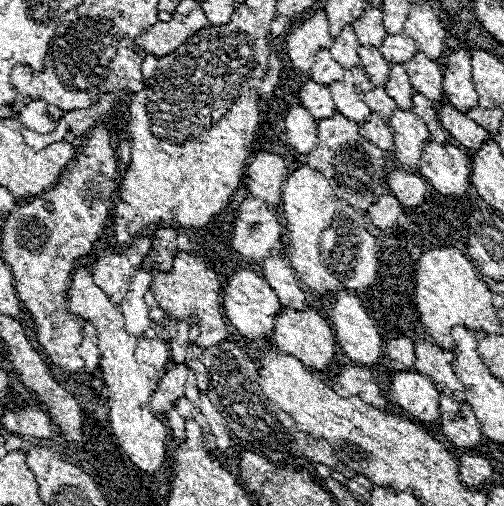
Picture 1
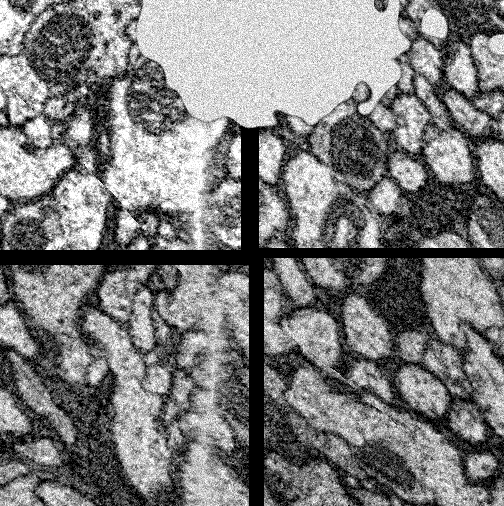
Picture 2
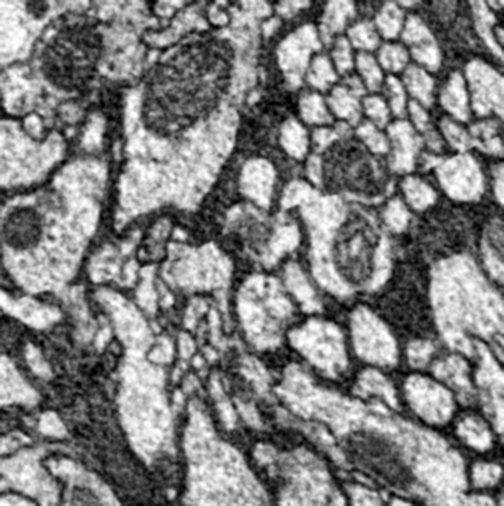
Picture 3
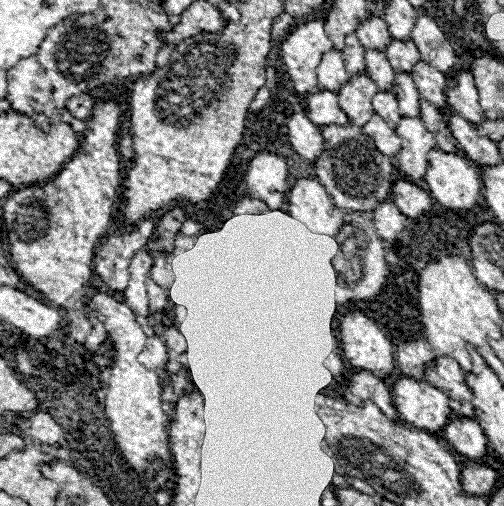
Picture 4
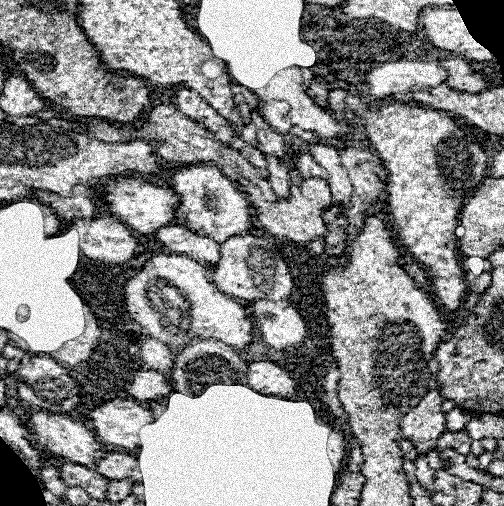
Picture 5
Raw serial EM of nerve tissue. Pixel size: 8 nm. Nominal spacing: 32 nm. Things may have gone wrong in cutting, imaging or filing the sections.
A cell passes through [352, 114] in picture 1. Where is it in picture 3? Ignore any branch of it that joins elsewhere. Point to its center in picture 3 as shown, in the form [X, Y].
[344, 100]

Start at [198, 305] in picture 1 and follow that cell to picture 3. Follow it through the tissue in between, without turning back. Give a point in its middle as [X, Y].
[205, 269]

